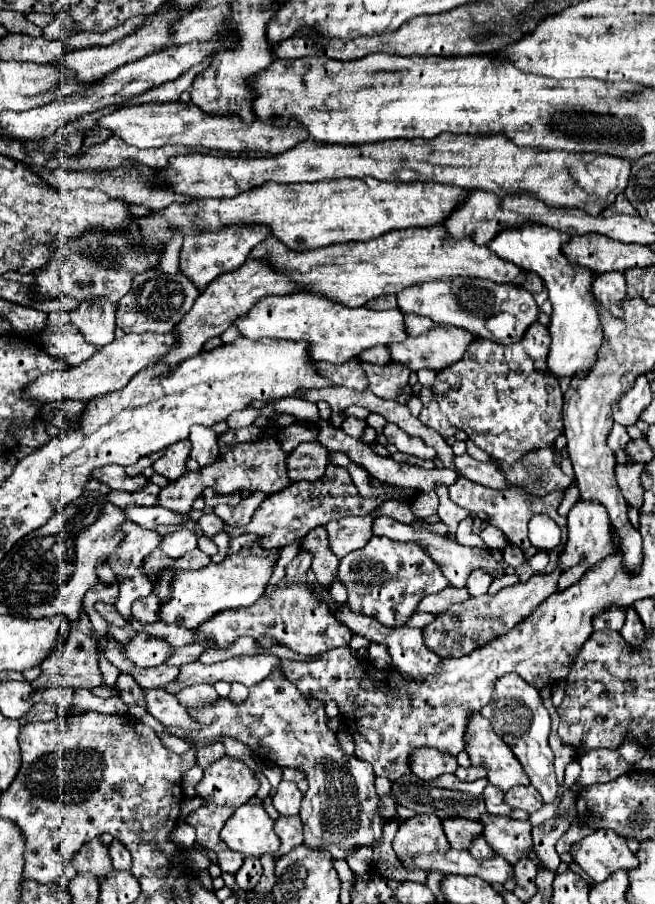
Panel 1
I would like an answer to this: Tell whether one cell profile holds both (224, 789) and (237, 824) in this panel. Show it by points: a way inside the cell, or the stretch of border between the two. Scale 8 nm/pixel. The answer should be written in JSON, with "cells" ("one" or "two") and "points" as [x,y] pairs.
{"cells":"two","points":[[245,857],[237,851],[232,851],[222,841],[220,831],[225,822],[234,814],[234,811],[248,803]]}

